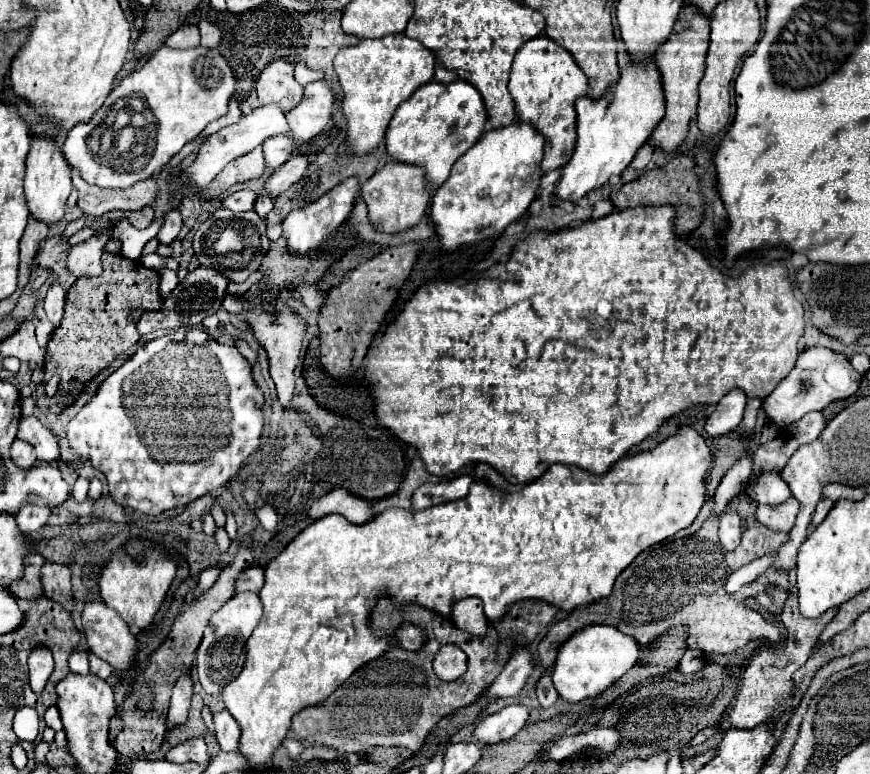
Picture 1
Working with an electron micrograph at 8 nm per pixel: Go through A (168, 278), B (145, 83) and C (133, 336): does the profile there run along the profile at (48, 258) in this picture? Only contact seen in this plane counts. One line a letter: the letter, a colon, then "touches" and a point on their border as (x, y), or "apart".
A: apart
B: apart
C: touches (71, 285)

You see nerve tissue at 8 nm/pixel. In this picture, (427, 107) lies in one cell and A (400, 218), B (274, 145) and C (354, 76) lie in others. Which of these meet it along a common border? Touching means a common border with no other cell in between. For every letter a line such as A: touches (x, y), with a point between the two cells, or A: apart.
A: touches (419, 166)
B: apart
C: touches (400, 104)

